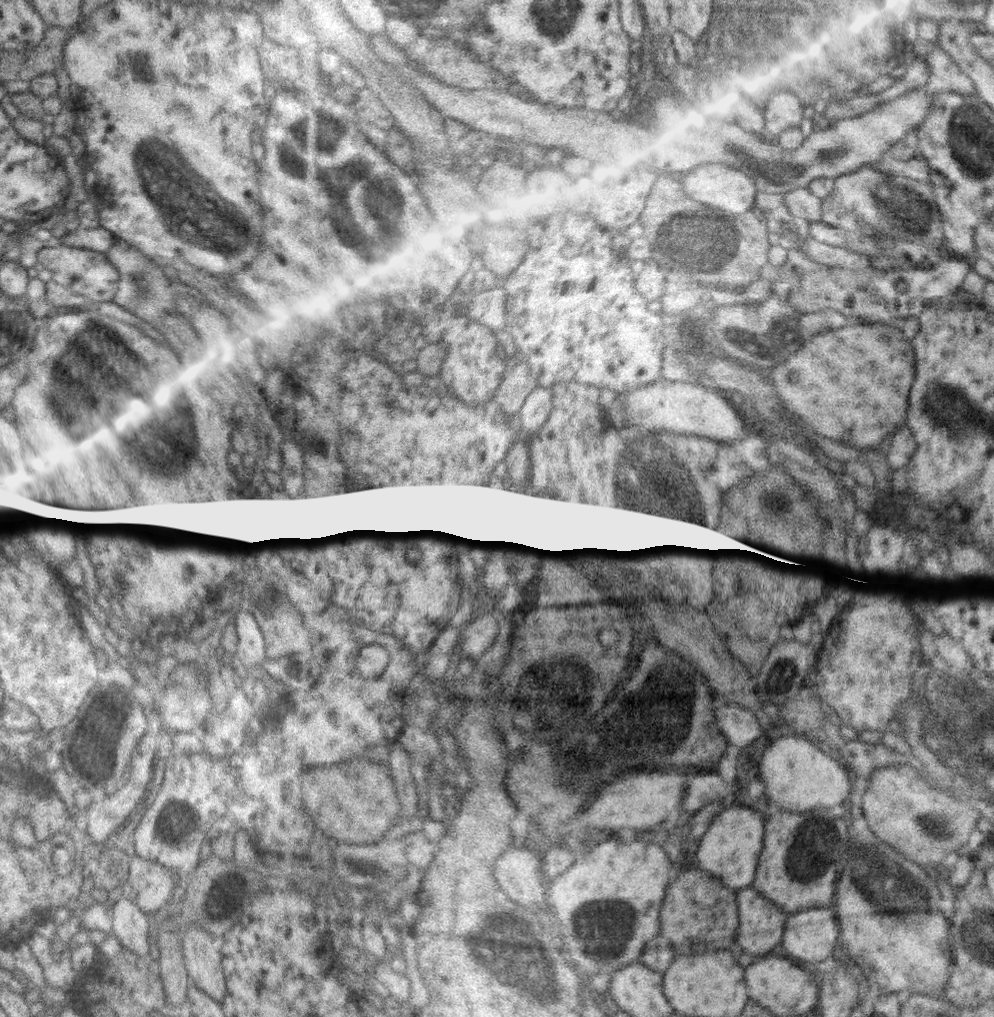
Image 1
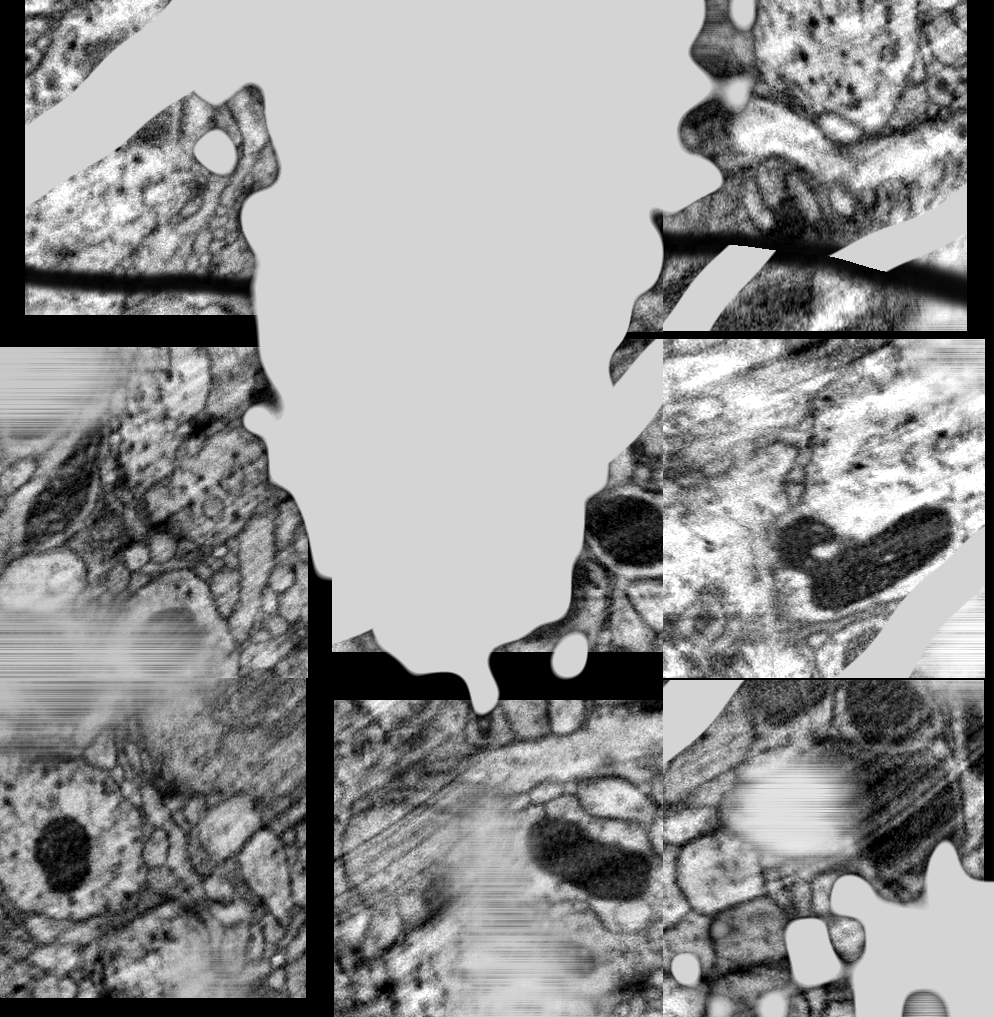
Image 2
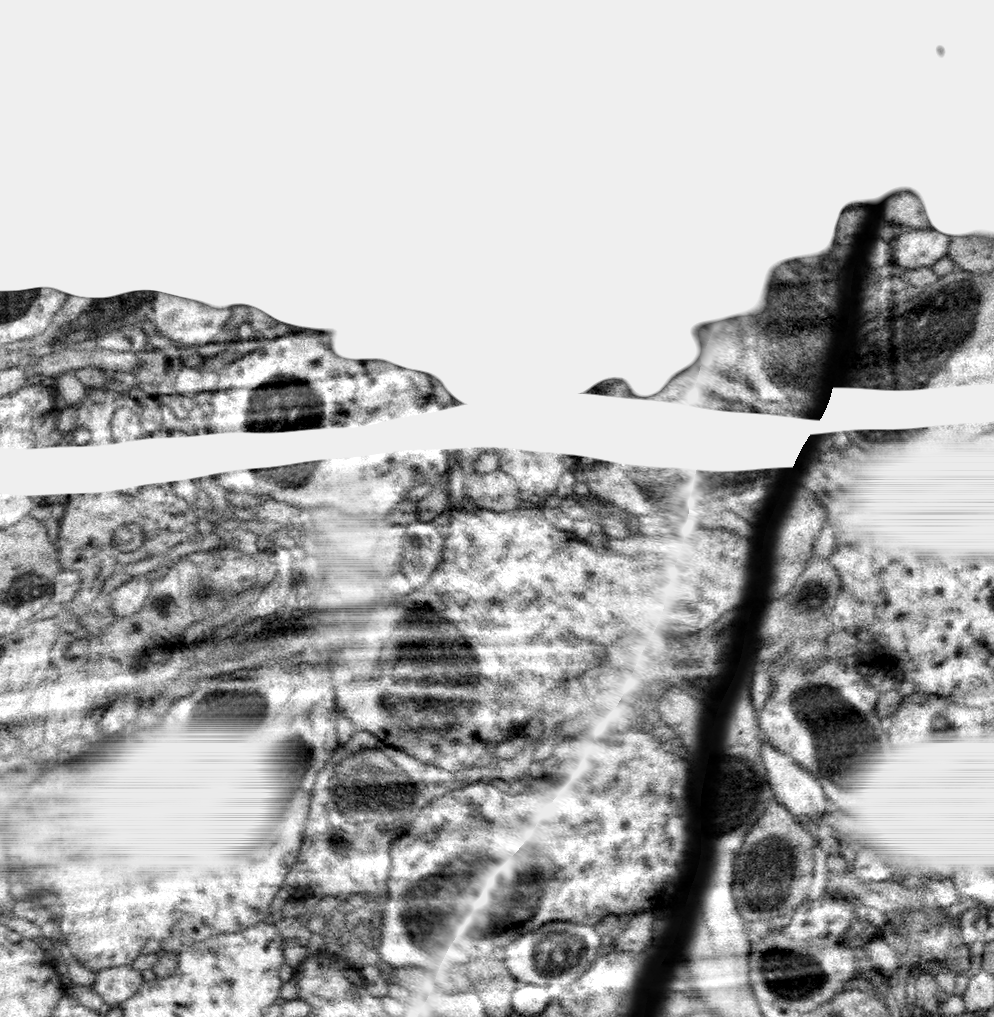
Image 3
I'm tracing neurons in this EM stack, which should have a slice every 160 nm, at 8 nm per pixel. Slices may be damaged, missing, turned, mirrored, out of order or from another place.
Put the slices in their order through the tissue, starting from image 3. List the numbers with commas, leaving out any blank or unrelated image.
3, 2, 1

